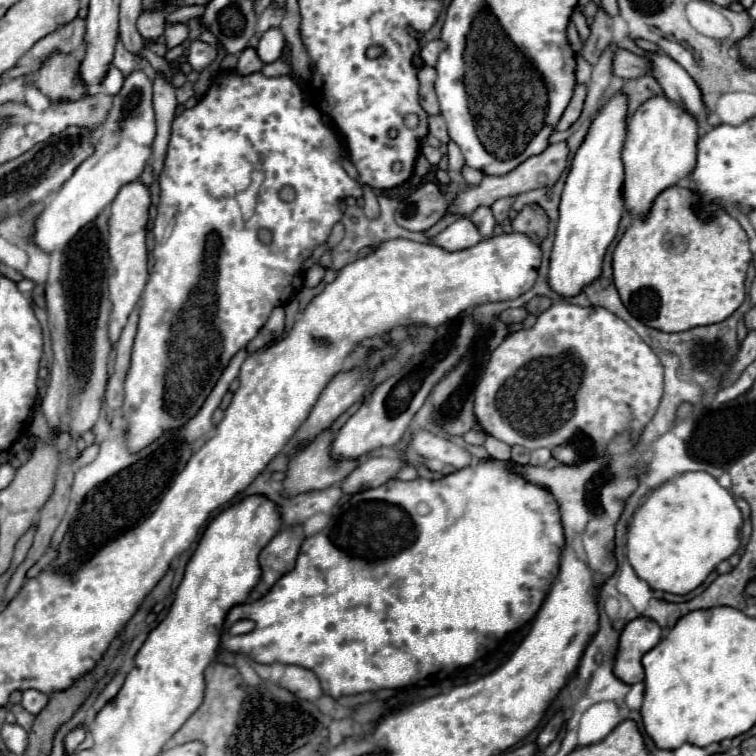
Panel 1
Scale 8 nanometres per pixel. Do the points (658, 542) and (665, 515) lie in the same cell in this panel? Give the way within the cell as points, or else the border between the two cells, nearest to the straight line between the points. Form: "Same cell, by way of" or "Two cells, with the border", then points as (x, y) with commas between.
Same cell, by way of (658, 528)

